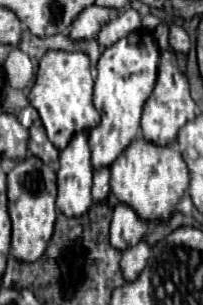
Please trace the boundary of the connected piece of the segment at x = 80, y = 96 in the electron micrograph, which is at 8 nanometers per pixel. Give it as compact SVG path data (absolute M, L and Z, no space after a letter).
M47 51L37 69L35 85L29 91L29 103L39 111L49 141L63 149L77 131L89 131L99 121L93 105L93 77L89 57L81 51Z

